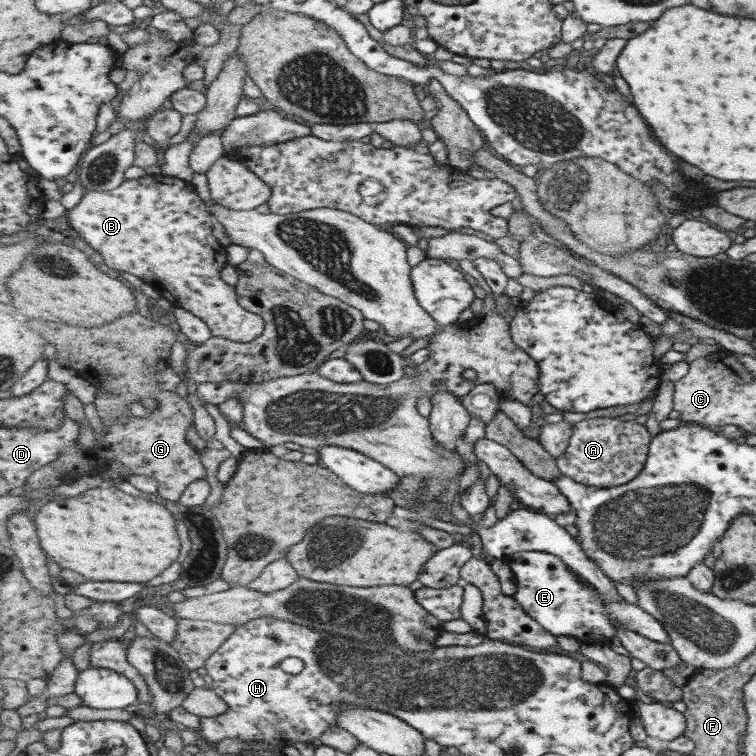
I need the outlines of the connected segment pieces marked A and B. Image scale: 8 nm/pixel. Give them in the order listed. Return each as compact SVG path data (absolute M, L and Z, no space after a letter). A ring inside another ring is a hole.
M595 417L578 421L567 451L557 458L565 476L587 486L611 488L637 478L649 458L651 431L643 419L621 420L617 417Z
M162 174L125 180L121 186L104 191L85 193L79 204L66 210L67 224L71 230L101 254L105 264L115 270L136 275L155 288L172 305L179 306L199 316L211 329L212 336L248 343L264 334L265 319L240 304L236 285L231 286L221 278L221 270L229 264L227 247L213 236L215 216L208 205L199 198L195 188L174 177Z

